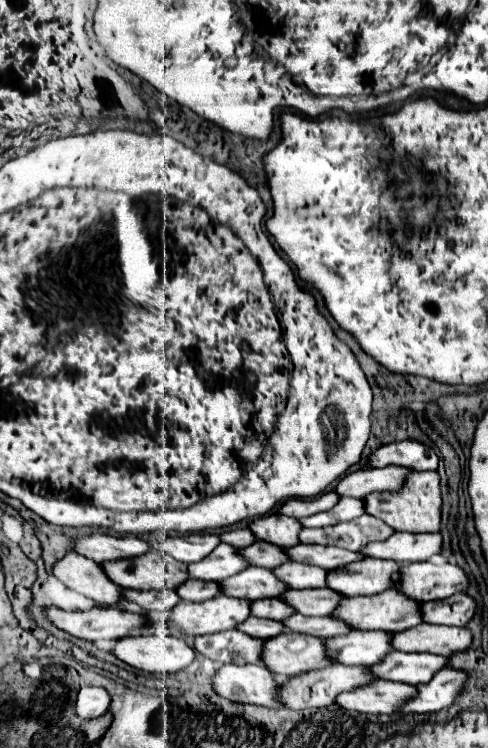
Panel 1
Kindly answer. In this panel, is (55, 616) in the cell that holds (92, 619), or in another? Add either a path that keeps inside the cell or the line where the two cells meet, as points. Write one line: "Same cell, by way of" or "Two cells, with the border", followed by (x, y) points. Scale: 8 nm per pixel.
Same cell, by way of (74, 618)

